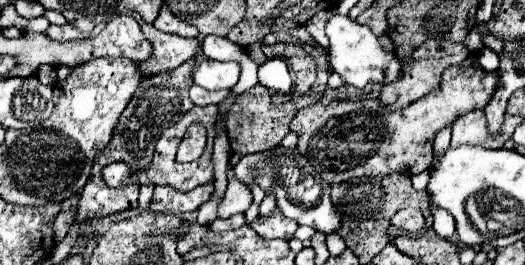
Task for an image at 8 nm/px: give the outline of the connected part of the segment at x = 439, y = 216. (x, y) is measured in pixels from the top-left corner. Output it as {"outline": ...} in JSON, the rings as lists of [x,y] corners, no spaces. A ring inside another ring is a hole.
{"outline":[[[432,204],[432,214],[434,214],[434,232],[438,236],[442,236],[444,240],[452,240],[454,238],[454,218],[448,216],[446,210],[438,210]]]}

